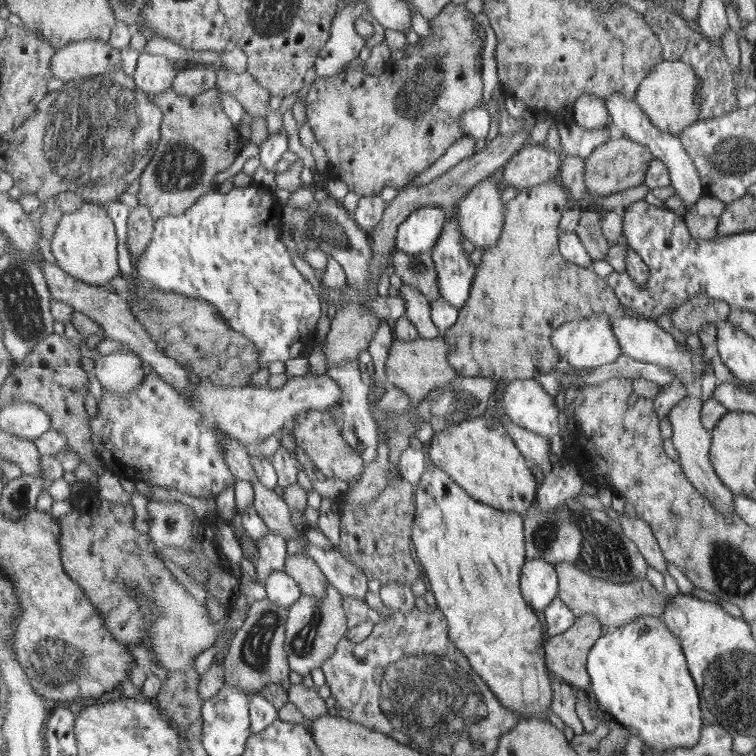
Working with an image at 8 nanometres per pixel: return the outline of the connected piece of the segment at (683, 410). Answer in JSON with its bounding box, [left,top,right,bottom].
[666,390,734,516]

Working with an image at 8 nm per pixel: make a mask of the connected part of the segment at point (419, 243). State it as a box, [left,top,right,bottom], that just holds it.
[396,206,448,255]

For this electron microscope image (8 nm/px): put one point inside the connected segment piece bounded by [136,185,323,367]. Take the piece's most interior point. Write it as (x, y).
(225, 249)

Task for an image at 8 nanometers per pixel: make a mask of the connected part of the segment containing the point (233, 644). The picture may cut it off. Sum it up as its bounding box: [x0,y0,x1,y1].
[224,598,291,694]

